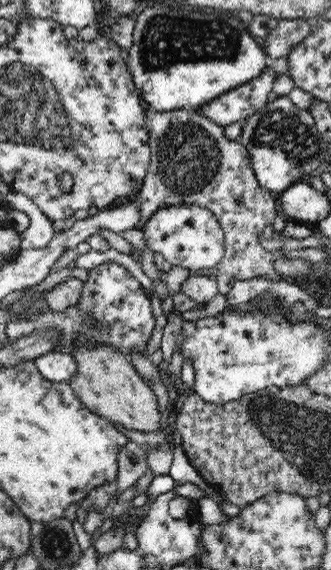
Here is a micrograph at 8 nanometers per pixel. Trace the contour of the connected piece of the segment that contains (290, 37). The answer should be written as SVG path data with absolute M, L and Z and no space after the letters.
M280 19L277 27L260 41L269 61L286 57L308 36L311 21Z

